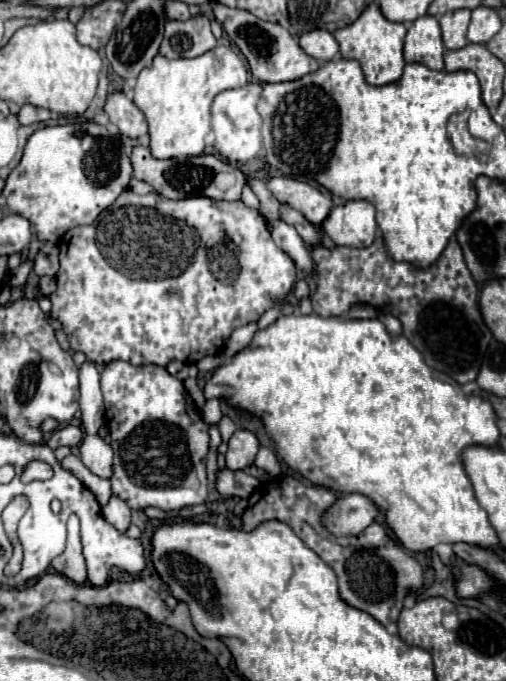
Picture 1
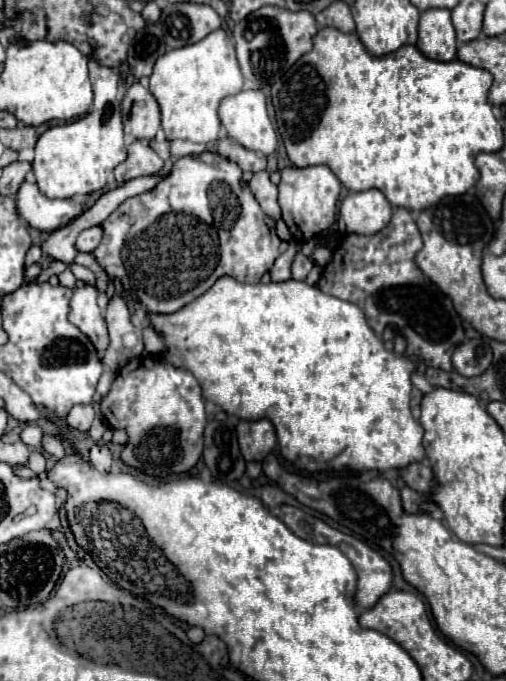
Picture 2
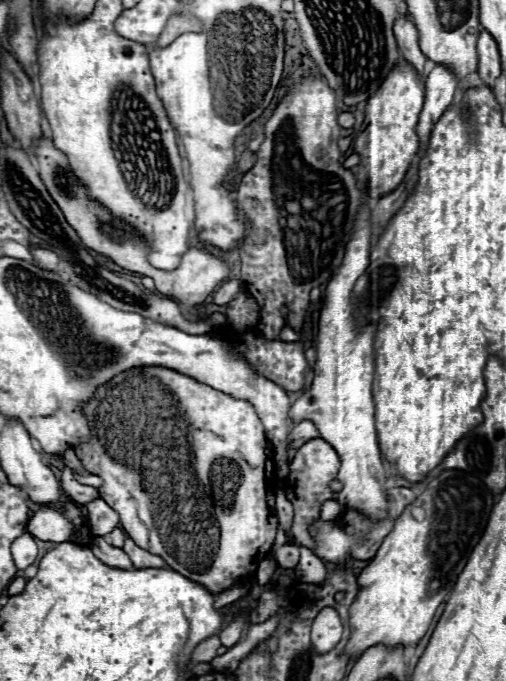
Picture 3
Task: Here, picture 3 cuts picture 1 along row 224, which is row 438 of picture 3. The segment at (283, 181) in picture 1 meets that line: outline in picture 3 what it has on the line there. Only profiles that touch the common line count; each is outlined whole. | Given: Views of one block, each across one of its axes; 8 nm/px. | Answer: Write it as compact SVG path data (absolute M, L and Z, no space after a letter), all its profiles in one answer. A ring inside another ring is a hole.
M322 438L318 440L310 440L310 444L304 444L302 448L296 450L296 456L290 464L290 476L288 476L288 486L292 486L290 490L286 490L288 500L294 506L294 522L292 522L292 534L296 536L296 540L300 540L304 546L312 546L310 534L308 534L308 522L310 518L318 518L320 516L320 504L324 500L334 498L334 494L330 492L330 488L326 488L336 476L338 476L338 468L340 468L340 460L338 454L334 452L334 448L330 444L326 444Z

